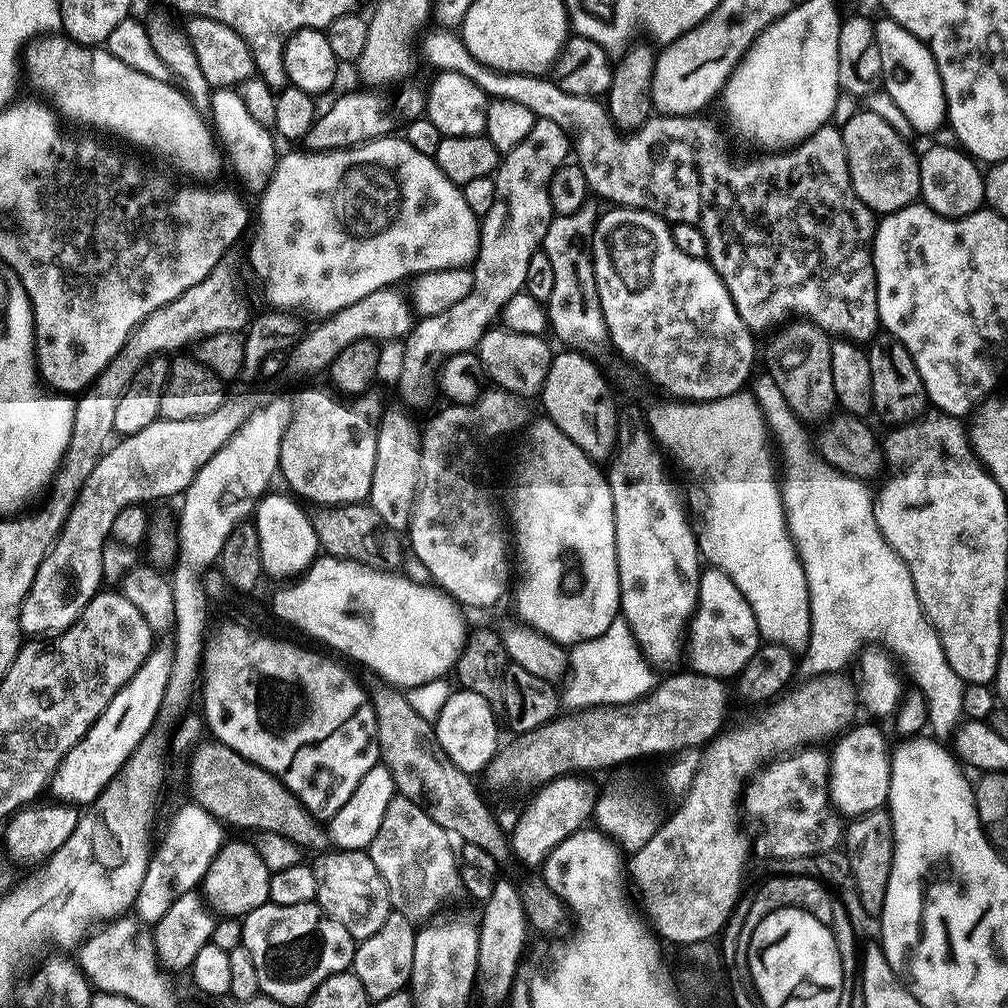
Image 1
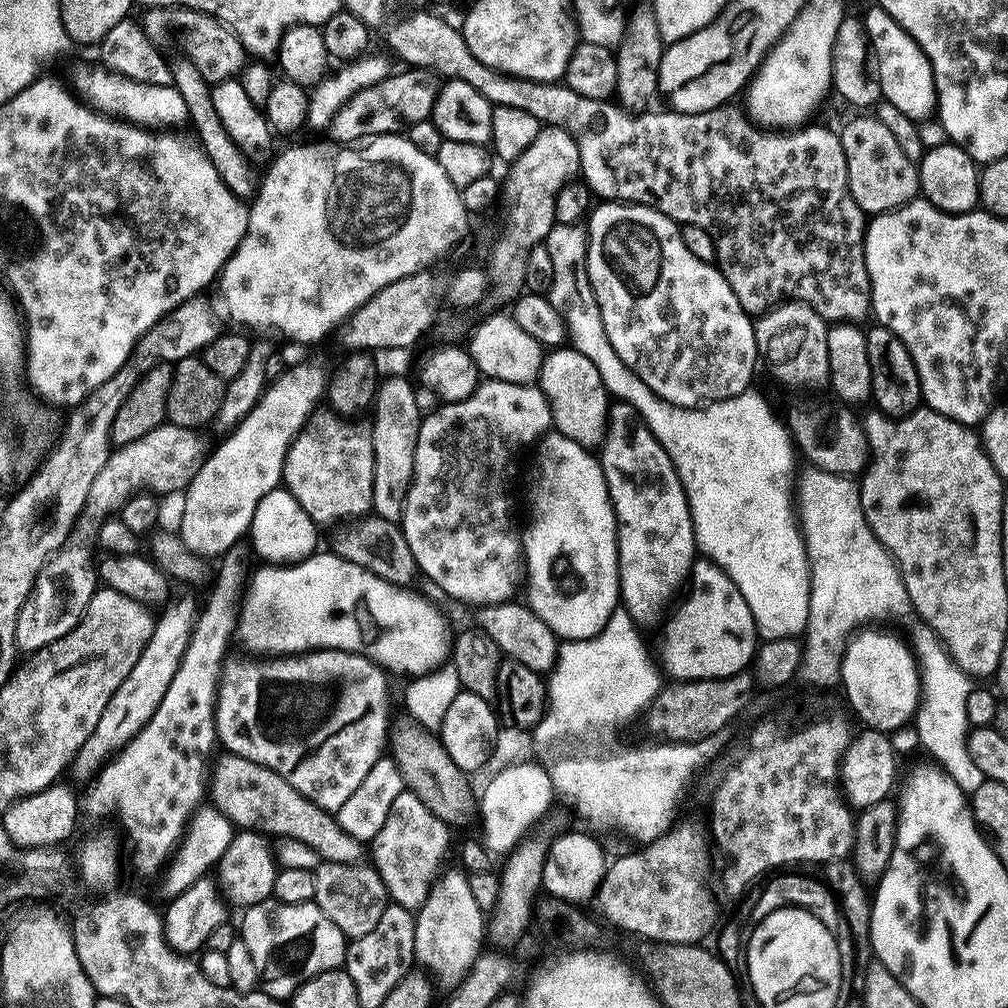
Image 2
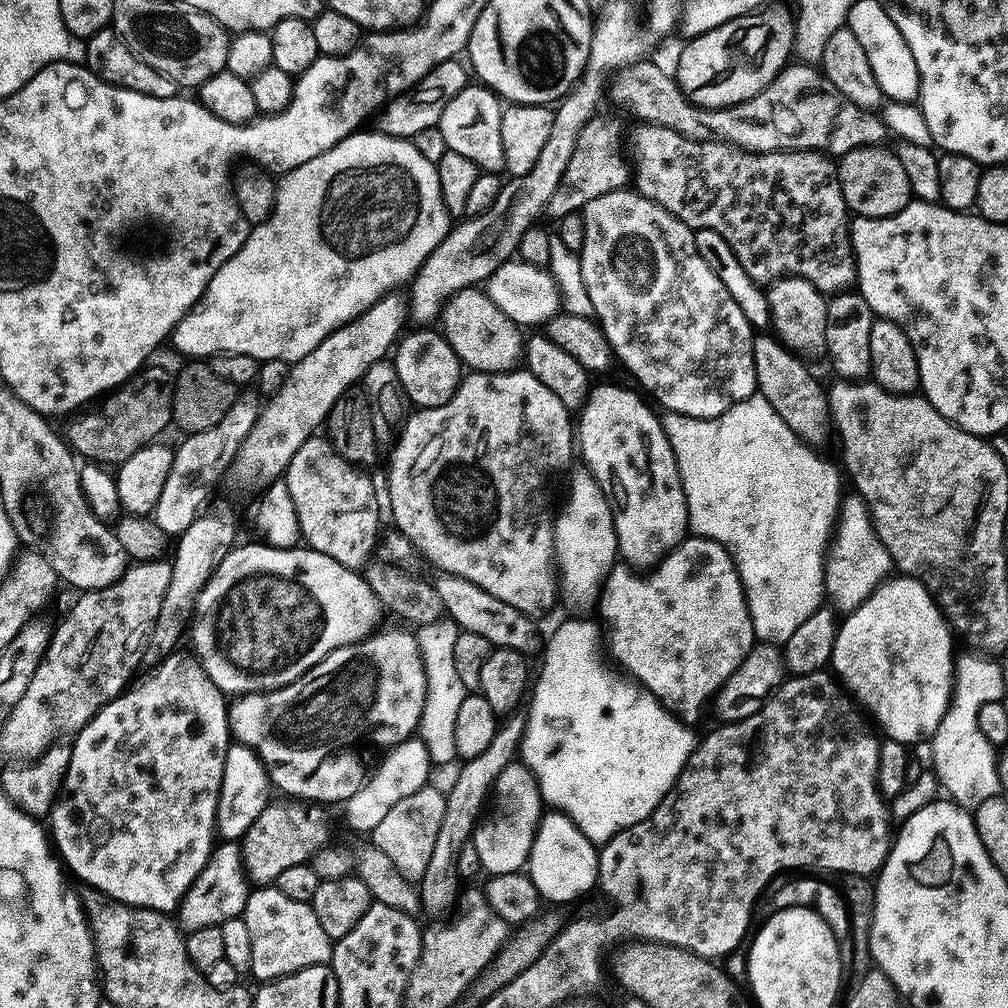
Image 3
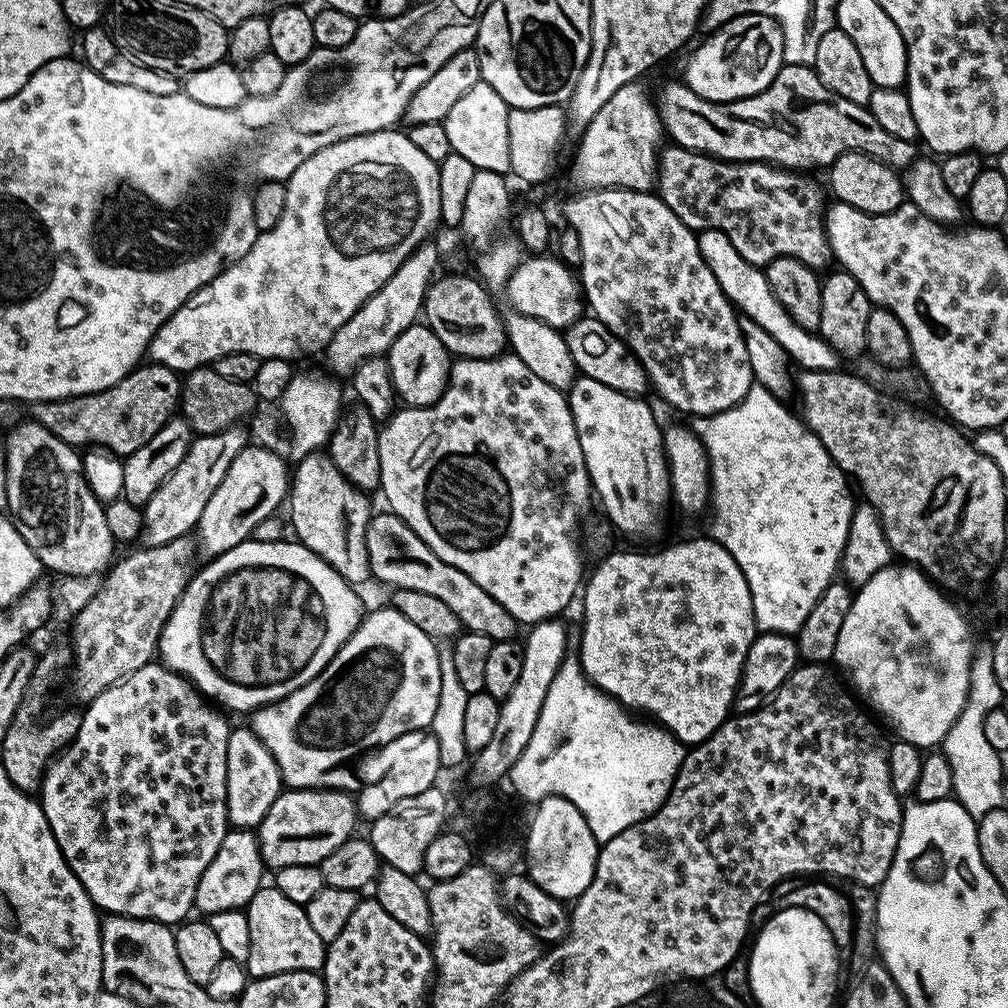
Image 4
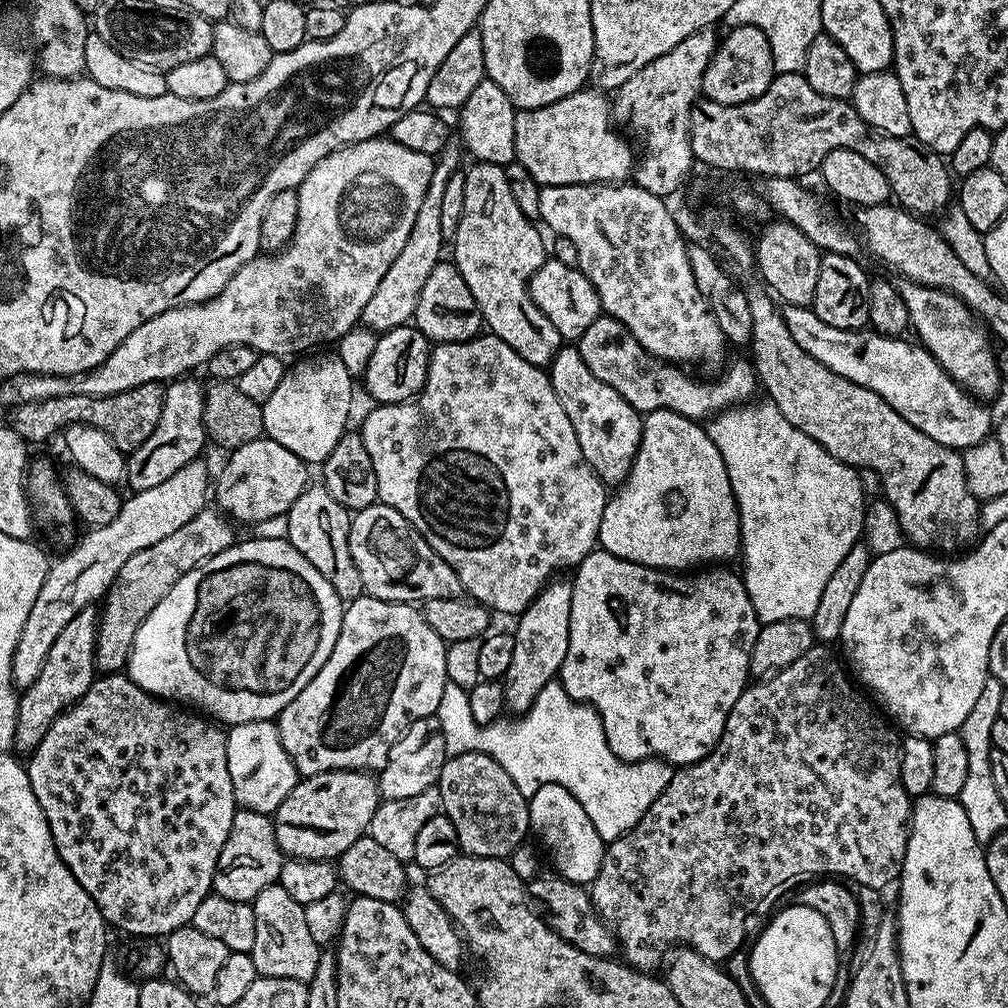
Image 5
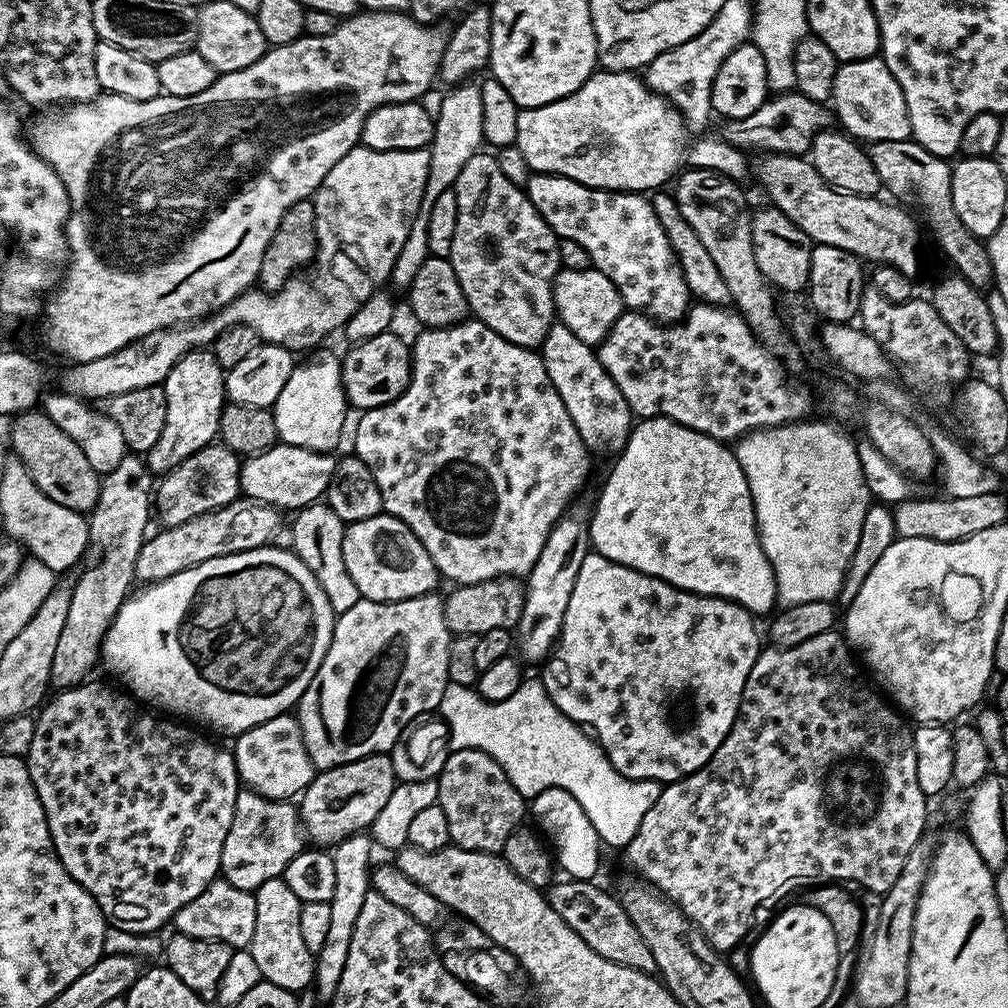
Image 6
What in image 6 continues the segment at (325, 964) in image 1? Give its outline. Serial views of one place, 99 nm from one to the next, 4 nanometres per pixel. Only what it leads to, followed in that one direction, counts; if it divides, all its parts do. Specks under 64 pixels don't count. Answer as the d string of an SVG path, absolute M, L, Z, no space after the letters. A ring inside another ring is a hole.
M283 878L262 882L254 895L258 918L254 921L250 951L261 977L295 994L302 993L303 988L311 989L316 979L316 958L310 950L306 950L302 929L298 927L302 901L296 897L294 890L290 890L290 886L286 886Z

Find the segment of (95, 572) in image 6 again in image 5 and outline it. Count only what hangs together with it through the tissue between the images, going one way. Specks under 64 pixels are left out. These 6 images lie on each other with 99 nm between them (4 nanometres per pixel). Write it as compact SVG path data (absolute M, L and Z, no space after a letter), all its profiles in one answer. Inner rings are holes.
M92 605L84 607L66 624L58 634L38 678L31 686L21 691L18 699L17 722L13 747L23 754L31 753L38 742L45 737L46 730L61 713L67 711L80 700L82 694L96 679L96 638L99 628L99 609Z

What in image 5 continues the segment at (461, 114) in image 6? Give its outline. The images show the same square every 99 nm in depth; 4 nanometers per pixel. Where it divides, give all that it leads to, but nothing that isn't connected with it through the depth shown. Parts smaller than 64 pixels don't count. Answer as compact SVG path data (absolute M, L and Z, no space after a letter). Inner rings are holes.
M449 142L438 155L432 170L432 181L426 190L426 198L422 200L422 207L418 210L418 218L414 218L410 238L406 238L406 246L402 246L398 258L390 262L390 270L386 270L382 282L378 282L378 290L374 290L370 302L366 302L363 327L371 328L377 334L386 333L391 328L403 328L415 317L422 285L426 283L426 278L430 278L430 270L441 263L440 247L446 244L446 237L442 234L442 194L446 190L446 182L450 182L450 178L461 167L461 149L457 148L455 143Z

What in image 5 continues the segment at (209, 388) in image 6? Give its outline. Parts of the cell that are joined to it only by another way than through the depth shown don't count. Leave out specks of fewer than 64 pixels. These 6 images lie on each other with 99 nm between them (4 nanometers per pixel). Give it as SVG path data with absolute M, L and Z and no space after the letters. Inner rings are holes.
M177 378L164 389L164 401L162 402L162 418L158 418L158 426L154 426L154 434L142 442L127 457L128 471L126 484L132 492L150 490L154 486L166 482L166 478L178 474L182 466L186 466L201 455L206 437L204 434L204 384L196 378Z

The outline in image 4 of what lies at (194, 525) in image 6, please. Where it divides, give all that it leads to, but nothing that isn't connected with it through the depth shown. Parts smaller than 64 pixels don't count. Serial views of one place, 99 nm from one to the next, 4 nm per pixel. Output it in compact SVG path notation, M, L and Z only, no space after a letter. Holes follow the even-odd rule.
M191 535L179 536L165 544L140 546L137 552L130 553L125 560L117 559L107 569L103 577L104 584L102 580L94 598L90 598L84 609L76 613L71 625L72 636L76 642L74 641L74 667L70 676L72 674L72 692L78 699L82 702L94 700L107 688L134 675L142 666L153 663L158 652L160 631L194 575L192 559L195 556L198 556L197 541Z

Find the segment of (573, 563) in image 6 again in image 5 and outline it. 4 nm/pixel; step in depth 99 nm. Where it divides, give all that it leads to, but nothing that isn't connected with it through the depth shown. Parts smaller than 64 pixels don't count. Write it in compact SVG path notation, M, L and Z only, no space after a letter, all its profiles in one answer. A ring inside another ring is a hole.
M556 578L543 588L530 602L530 606L519 613L520 620L514 627L514 654L510 657L510 670L504 679L504 702L509 713L523 714L551 680L557 679L560 667L566 658L566 646L570 646L570 606L572 585L567 579Z

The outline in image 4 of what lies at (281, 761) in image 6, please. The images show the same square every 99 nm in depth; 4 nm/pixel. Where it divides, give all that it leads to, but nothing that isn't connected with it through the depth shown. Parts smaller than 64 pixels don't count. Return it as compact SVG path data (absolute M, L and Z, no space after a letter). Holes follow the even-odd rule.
M236 727L229 731L227 740L227 816L231 827L259 827L266 811L274 804L283 789L283 775L280 767L264 743L249 727Z

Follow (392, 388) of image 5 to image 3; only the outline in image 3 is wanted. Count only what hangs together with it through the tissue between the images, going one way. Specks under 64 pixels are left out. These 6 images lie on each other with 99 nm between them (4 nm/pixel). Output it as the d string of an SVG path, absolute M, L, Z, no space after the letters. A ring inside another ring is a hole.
M416 331L420 332L412 332L408 337L405 335L395 345L394 363L398 370L398 378L404 387L405 397L411 403L413 400L417 409L437 408L446 402L450 402L452 395L459 390L462 379L462 365L456 351L448 345L447 340L439 331Z

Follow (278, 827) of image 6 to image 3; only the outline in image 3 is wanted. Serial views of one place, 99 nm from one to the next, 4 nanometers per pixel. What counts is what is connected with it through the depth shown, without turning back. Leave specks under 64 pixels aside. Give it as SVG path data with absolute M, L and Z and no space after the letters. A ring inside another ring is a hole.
M236 842L221 843L213 851L212 857L208 859L208 864L200 871L198 878L181 900L178 909L179 927L193 933L202 928L215 928L225 924L227 920L237 919L243 913L249 891L250 884L246 879L240 855L240 844Z

